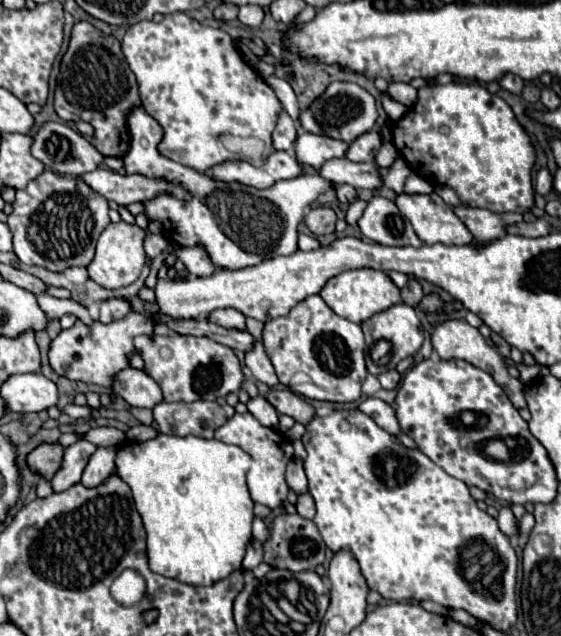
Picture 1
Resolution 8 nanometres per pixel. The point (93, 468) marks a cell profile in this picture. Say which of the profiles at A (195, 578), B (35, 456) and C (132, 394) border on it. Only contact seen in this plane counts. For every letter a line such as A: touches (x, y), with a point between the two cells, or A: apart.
A: touches (114, 460)
B: apart
C: apart

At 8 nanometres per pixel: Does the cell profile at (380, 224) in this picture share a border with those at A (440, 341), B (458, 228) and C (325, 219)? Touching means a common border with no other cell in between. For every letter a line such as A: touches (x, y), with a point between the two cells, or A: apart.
A: apart
B: touches (407, 220)
C: apart

